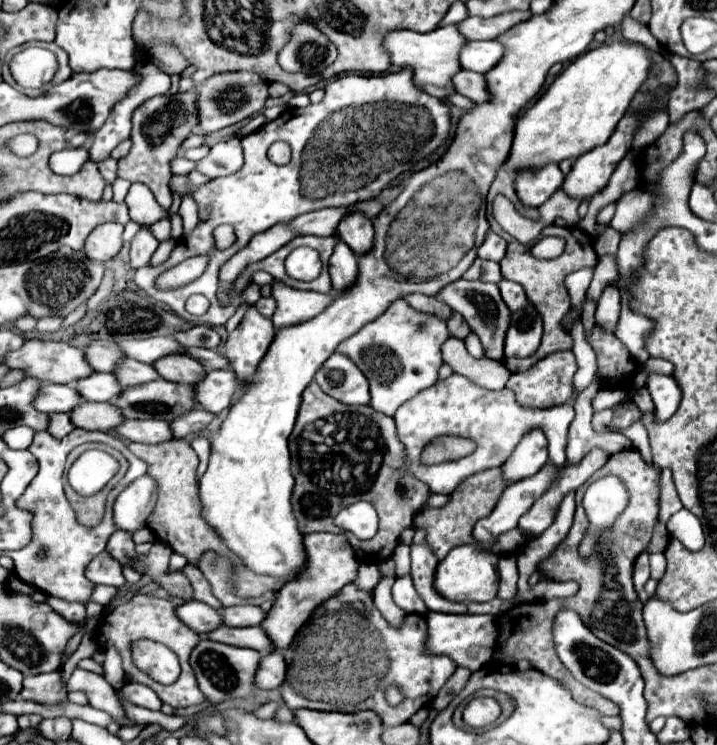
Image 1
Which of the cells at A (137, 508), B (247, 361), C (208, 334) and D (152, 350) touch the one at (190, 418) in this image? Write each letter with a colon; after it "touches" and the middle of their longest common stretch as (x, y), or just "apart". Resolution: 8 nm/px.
A: apart
B: apart
C: apart
D: apart

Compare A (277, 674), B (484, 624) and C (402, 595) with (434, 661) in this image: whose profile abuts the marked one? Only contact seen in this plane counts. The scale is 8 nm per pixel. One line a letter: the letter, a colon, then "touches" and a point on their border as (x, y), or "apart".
A: touches (287, 667)
B: touches (430, 651)
C: touches (416, 612)

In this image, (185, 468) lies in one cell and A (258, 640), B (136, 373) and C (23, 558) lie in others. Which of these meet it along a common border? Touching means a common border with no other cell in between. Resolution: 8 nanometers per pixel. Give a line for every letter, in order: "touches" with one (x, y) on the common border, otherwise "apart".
A: apart
B: apart
C: touches (138, 457)

